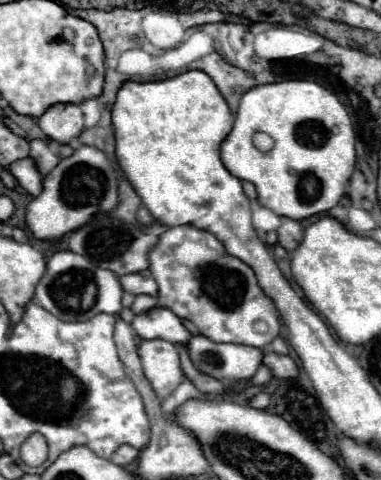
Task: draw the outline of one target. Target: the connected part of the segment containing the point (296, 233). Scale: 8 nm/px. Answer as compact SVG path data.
M282 217L282 225L278 227L278 243L286 249L286 251L294 251L300 241L302 241L302 235L304 235L304 229L298 221L294 219L288 219L288 217Z

